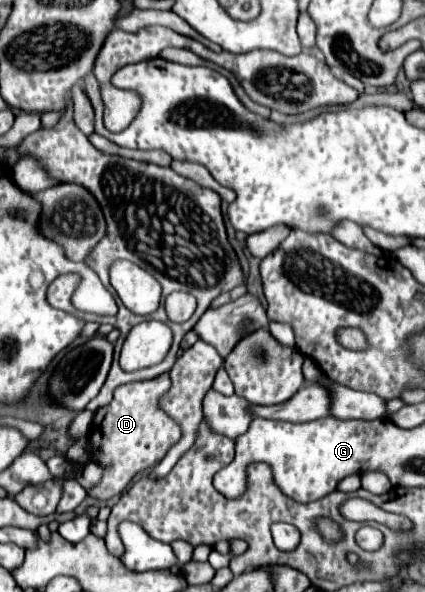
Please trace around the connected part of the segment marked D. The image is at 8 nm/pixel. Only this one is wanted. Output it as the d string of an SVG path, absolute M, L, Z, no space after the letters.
M169 373L149 381L121 385L117 387L113 401L95 413L93 427L89 429L89 441L93 447L93 455L97 455L97 463L107 463L111 465L111 469L103 471L101 483L91 489L89 495L101 501L119 495L137 473L151 469L153 463L163 459L169 447L173 447L181 439L179 423L157 407L157 399L161 397L161 393L167 393L170 387Z

